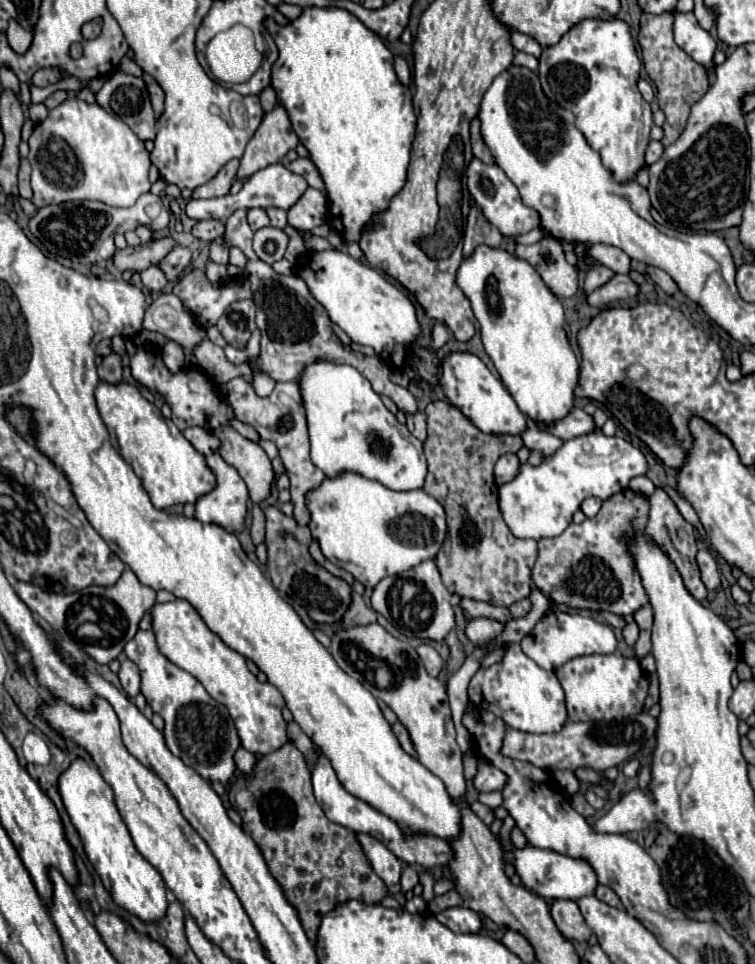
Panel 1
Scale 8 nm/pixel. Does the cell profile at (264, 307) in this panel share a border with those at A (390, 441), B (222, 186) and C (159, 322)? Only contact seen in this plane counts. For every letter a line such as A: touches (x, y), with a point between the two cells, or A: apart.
A: touches (345, 363)
B: apart
C: touches (198, 345)

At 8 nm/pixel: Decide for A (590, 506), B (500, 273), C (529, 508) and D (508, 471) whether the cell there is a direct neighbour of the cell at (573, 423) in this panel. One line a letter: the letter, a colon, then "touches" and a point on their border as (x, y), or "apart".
A: apart
B: touches (554, 420)
C: touches (578, 436)
D: apart

